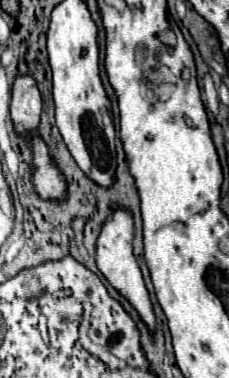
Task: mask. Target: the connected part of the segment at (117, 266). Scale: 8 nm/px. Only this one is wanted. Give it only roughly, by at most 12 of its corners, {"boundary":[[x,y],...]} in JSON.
{"boundary":[[116,210],[98,236],[96,264],[138,310],[156,320],[132,254],[134,222]]}

